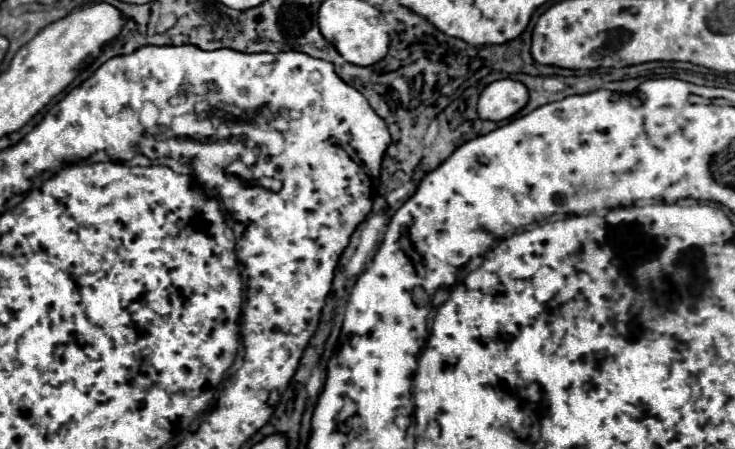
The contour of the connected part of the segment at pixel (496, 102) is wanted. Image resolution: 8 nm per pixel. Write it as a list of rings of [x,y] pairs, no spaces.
[[[514,79],[490,83],[478,99],[478,117],[488,121],[504,121],[516,115],[528,103],[528,89]]]

